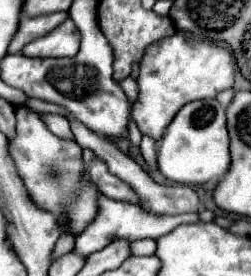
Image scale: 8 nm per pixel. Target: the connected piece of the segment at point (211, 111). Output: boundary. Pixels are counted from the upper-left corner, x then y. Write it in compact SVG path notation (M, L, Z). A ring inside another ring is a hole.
M213 98L185 104L165 128L159 142L157 164L161 174L179 184L203 184L209 180L219 180L227 172L229 162L231 156L225 128L225 108Z

